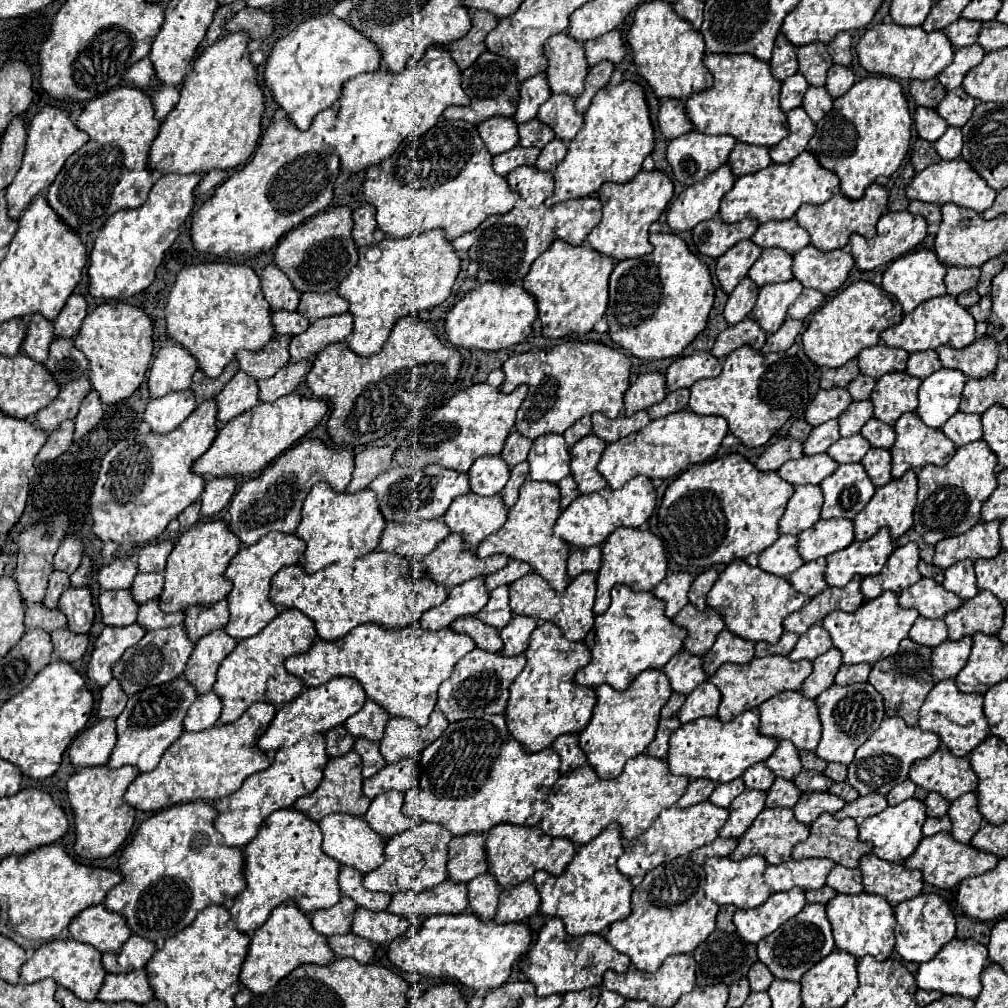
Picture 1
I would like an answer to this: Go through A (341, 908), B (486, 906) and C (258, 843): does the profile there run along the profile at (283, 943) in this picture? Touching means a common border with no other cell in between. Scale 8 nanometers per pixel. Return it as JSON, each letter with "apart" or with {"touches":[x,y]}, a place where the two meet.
{"A":{"touches":[315,928]},"B":"apart","C":{"touches":[279,905]}}

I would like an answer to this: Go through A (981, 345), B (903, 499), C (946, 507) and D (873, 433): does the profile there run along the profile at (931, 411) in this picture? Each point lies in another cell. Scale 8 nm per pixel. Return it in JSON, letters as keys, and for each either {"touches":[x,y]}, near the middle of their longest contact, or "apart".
{"A":{"touches":[956,370]},"B":"apart","C":"apart","D":"apart"}

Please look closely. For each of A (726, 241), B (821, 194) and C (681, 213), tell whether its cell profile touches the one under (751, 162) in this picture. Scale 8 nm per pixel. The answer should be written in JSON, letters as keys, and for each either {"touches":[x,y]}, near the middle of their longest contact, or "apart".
{"A":"apart","B":{"touches":[754,171]},"C":{"touches":[731,170]}}

